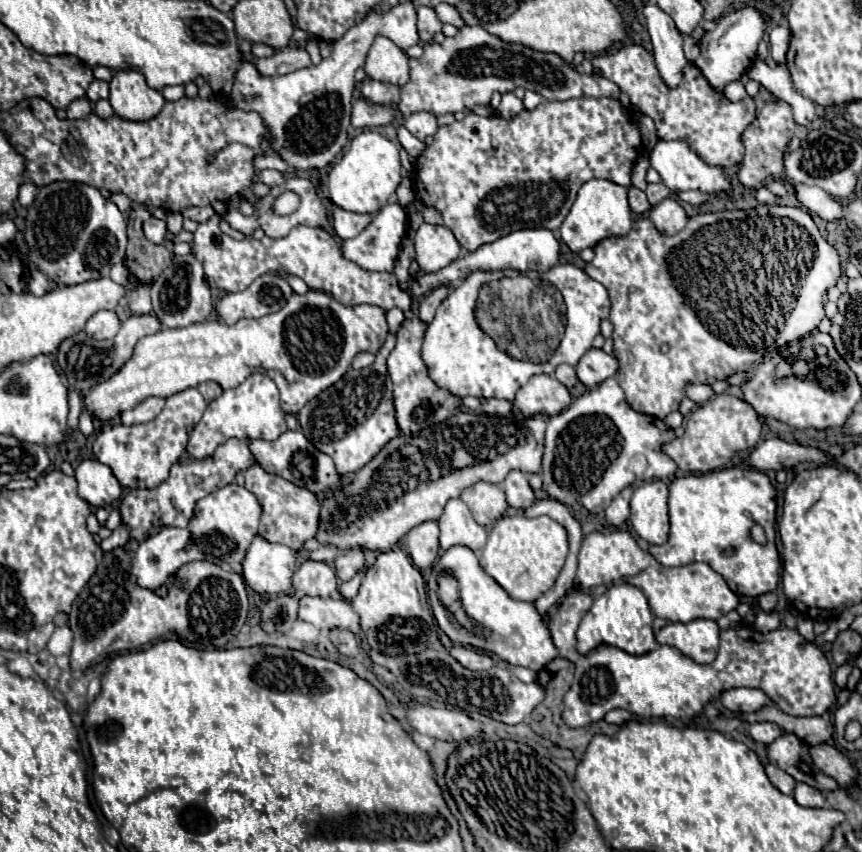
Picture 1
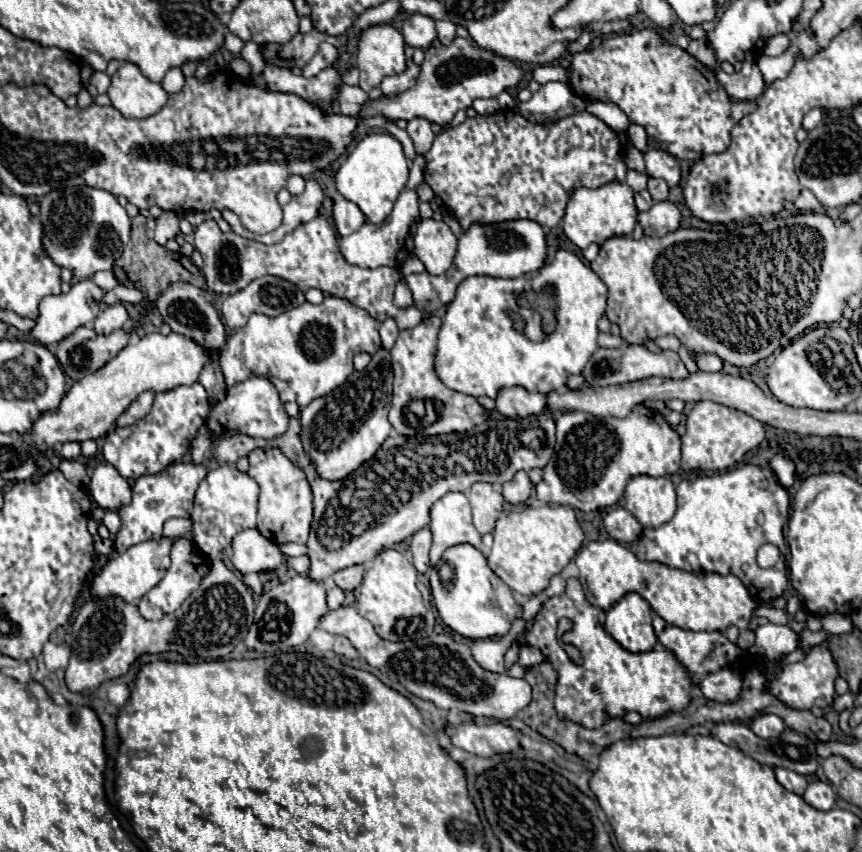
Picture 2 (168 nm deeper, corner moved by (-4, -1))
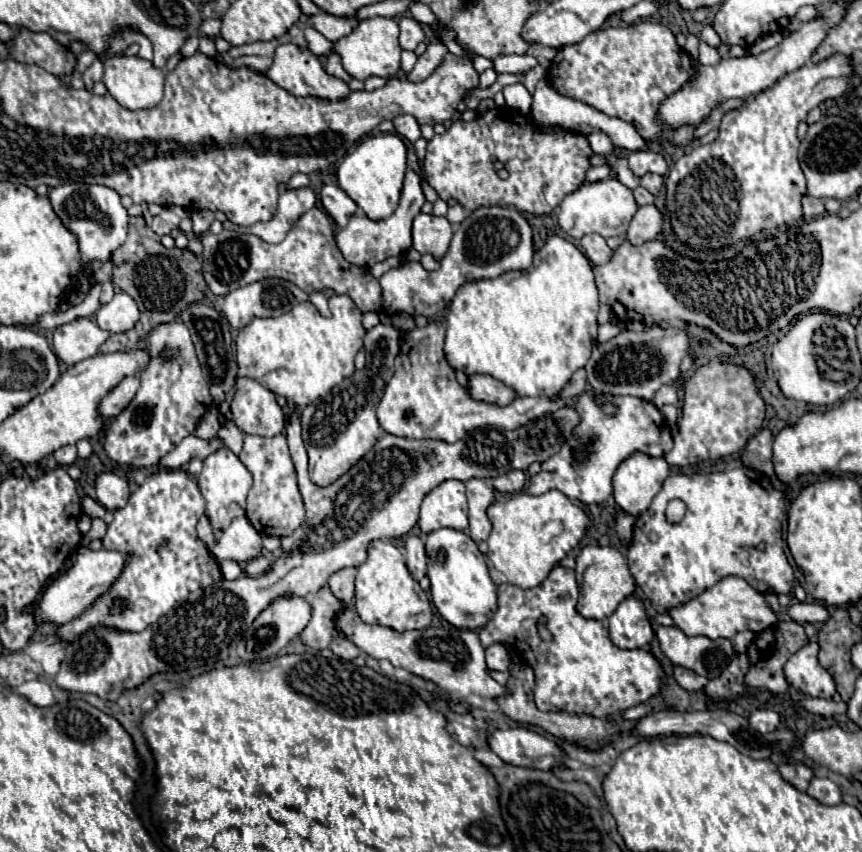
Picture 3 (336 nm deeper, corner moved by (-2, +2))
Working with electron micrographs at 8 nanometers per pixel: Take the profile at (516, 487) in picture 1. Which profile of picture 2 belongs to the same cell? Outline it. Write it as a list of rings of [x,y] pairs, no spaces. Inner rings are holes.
[[[516,472],[512,480],[502,484],[502,496],[508,504],[524,504],[532,492],[532,482],[526,472]]]

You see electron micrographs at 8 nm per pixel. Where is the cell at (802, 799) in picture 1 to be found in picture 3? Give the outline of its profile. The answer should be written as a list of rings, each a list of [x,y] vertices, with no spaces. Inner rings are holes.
[[[814,777],[810,781],[810,787],[806,791],[810,797],[814,797],[816,801],[824,803],[824,805],[838,805],[842,801],[842,793],[840,793],[840,787],[830,781],[830,779],[820,779],[820,777]]]

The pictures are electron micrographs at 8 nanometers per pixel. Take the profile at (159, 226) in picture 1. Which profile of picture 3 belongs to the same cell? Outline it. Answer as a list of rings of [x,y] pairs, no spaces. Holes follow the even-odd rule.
[[[166,205],[160,215],[154,217],[152,221],[152,231],[158,235],[168,235],[172,229],[178,229],[178,223],[186,217],[186,211],[176,205]]]

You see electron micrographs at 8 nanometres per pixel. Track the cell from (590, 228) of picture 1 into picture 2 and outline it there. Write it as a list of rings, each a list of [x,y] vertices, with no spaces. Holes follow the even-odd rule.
[[[610,182],[598,188],[578,188],[570,196],[566,204],[566,212],[562,218],[564,234],[578,246],[588,248],[592,242],[604,244],[612,236],[628,236],[636,226],[638,210],[634,206],[634,192],[630,186],[622,182]]]

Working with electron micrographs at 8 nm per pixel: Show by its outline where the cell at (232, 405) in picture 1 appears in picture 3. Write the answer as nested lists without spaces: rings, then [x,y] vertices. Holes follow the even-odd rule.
[[[240,377],[236,381],[228,405],[232,421],[242,433],[274,437],[286,427],[286,417],[280,405],[276,403],[276,395],[268,387],[248,377]]]

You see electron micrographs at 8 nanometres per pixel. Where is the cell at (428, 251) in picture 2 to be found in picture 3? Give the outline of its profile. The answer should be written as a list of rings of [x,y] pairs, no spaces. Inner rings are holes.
[[[420,213],[414,219],[412,239],[414,239],[414,249],[420,255],[428,253],[436,261],[442,261],[442,257],[448,253],[452,235],[454,235],[454,231],[452,231],[452,225],[448,223],[446,217]]]

